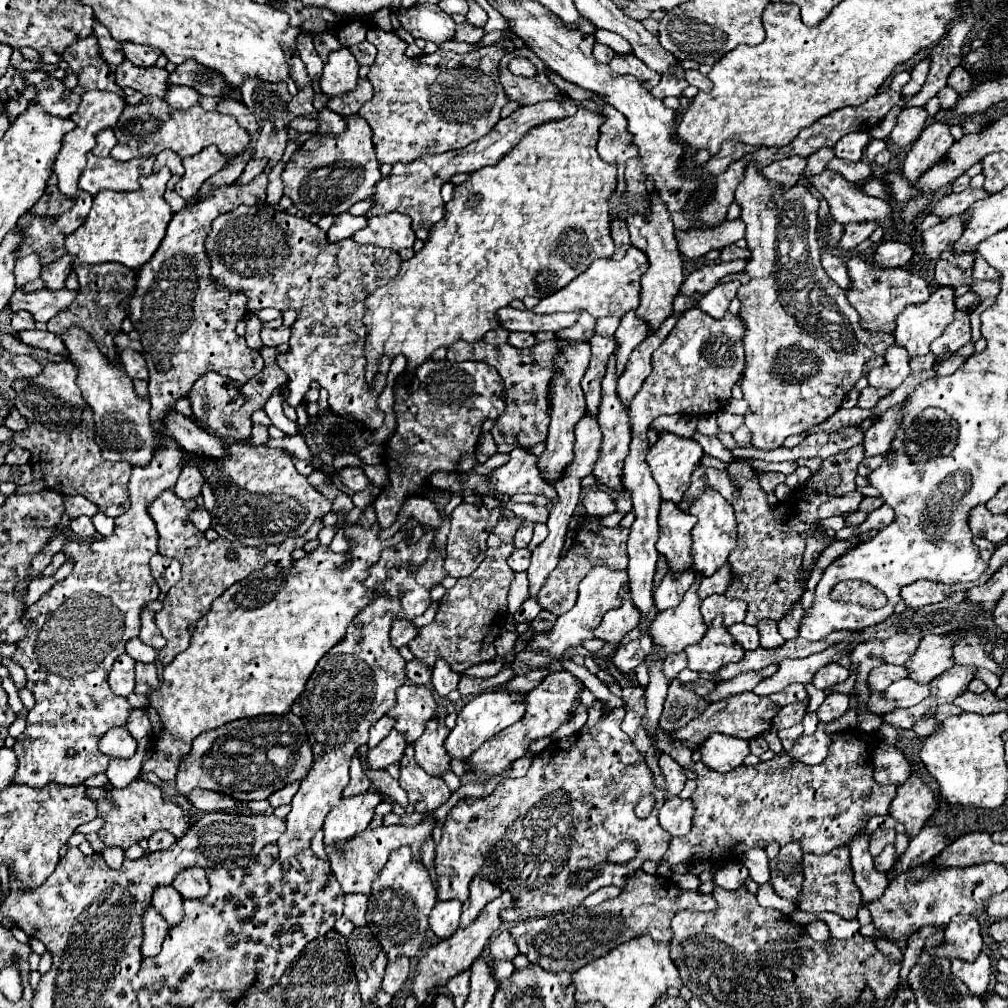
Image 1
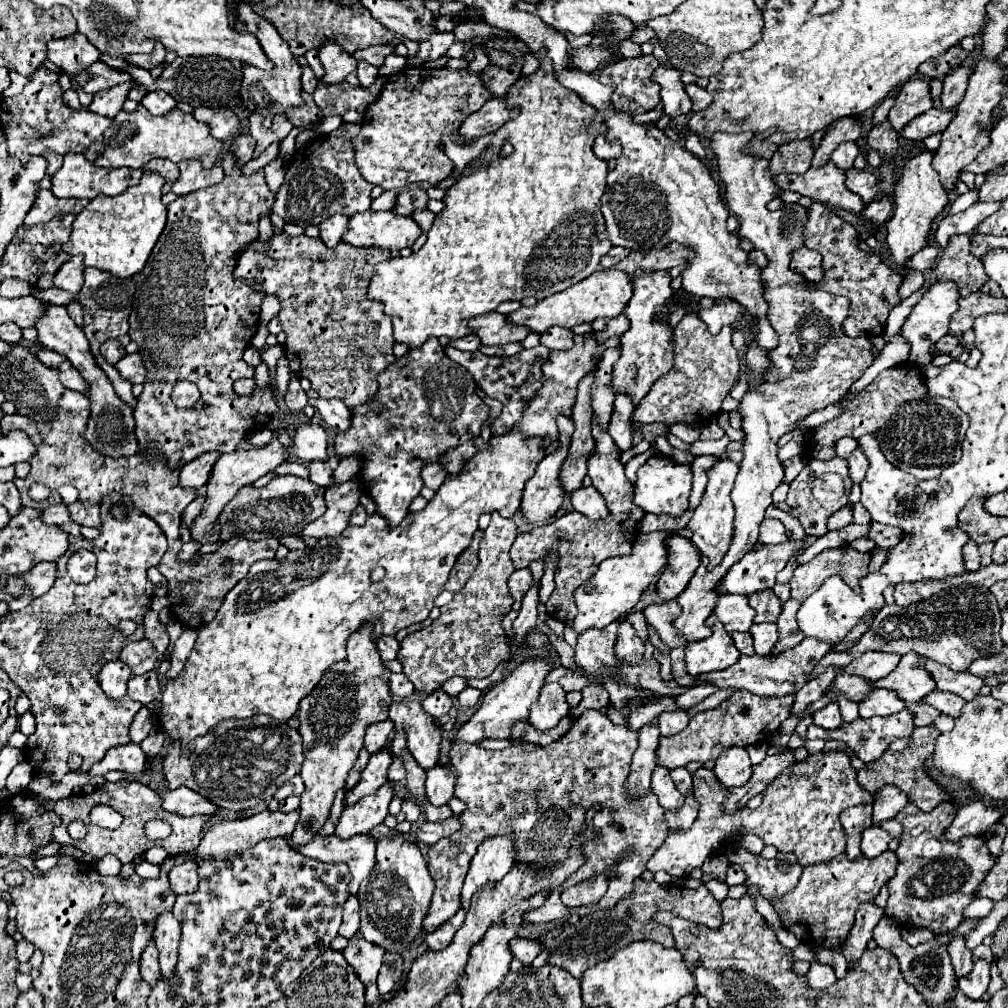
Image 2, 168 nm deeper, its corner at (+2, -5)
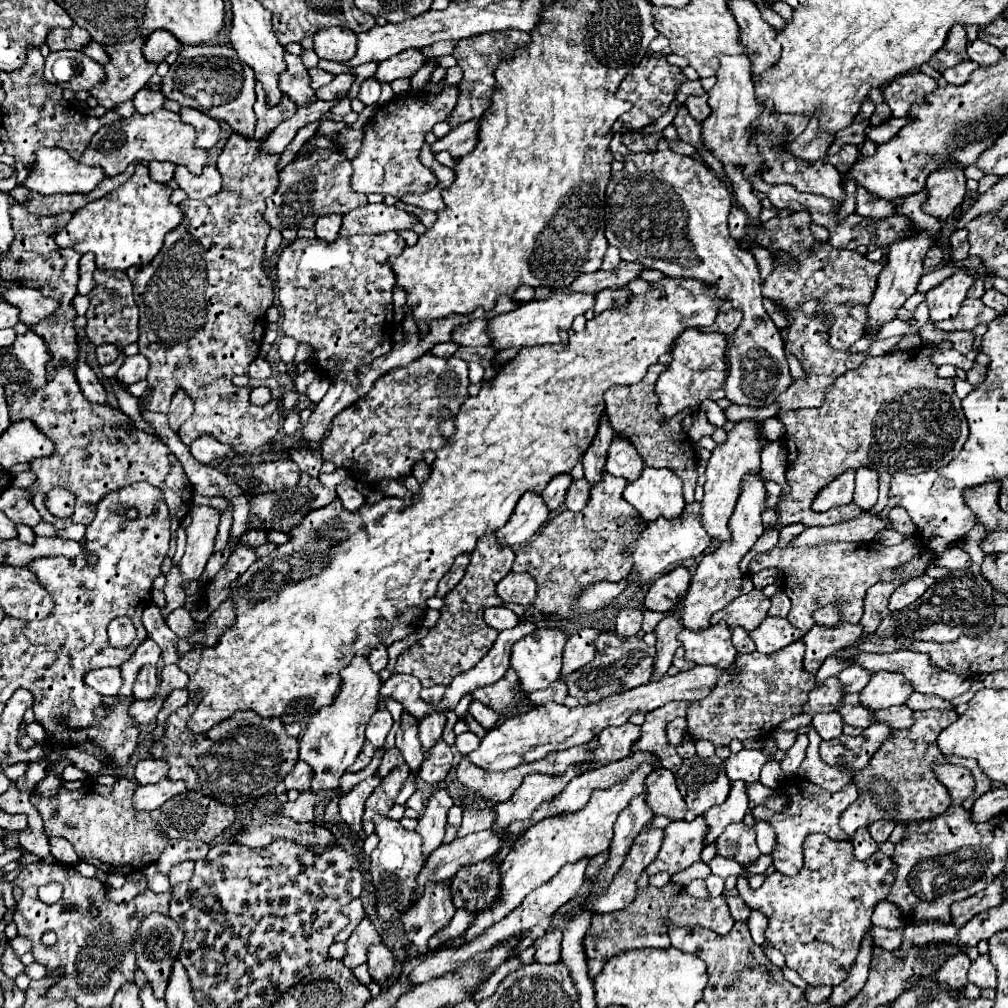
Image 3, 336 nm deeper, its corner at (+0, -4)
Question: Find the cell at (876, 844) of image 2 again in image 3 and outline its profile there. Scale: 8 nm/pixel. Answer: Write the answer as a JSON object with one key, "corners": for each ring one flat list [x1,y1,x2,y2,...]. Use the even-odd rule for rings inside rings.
{"corners":[[859,828,853,836,853,854,857,856,857,860,867,860,869,856,873,856,877,852,879,844,871,838,867,828]]}

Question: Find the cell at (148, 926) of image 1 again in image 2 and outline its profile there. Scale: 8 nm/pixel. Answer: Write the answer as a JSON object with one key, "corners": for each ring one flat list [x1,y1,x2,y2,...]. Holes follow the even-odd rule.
{"corners":[[149,941,147,949,141,955,141,975,143,975,143,979,151,987,155,987,157,981,159,981,159,977,161,977,161,973,159,973,159,961,157,961,157,949,155,949,153,941]]}

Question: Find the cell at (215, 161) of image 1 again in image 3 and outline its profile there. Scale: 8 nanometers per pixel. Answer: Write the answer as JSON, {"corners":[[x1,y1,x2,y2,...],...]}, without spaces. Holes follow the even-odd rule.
{"corners":[[177,166,175,182,181,190,187,192,189,198,207,198,221,190,221,174,215,166,205,166,199,176,193,176,185,166]]}

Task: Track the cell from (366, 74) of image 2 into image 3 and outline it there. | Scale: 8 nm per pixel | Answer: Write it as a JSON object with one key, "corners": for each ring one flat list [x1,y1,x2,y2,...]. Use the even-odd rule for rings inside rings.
{"corners":[[371,76,371,78,367,78,367,80,363,80,361,82,361,88,359,88,359,100,363,102,363,104,375,104,377,100,379,100,379,94,381,94,381,86,379,86,379,82,377,82,377,78,375,76]]}

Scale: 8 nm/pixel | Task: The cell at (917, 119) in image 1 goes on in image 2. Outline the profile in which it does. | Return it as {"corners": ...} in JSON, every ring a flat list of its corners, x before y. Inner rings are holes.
{"corners":[[911,79,901,87,899,95,895,97,895,105,889,111,889,121,899,131,903,129,903,125,907,125,917,115,929,111,931,107,933,99,929,83,925,79]]}

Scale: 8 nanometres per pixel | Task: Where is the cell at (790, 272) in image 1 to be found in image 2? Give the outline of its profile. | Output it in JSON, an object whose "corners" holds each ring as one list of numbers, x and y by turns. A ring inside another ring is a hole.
{"corners":[[747,131,737,133,737,135,735,133,713,133,709,147,717,157,719,177,721,177,721,181,725,183,725,189,727,189,725,199,727,199,731,211,739,219,739,229,737,229,739,235,749,239,755,245,755,249,763,251,769,259,769,265,761,271,761,277,767,283,763,297,769,305,767,319,779,335,779,347,771,351,773,369,767,375,767,381,763,385,759,385,757,389,751,389,749,393,745,393,743,399,741,399,741,405,739,405,739,413,743,415,743,431,745,431,745,441,743,441,745,457,741,461,741,469,739,469,739,475,735,479,735,487,731,491,731,501,733,501,733,507,735,507,735,521,733,521,735,529,733,529,731,547,729,547,727,555,723,557,723,561,713,569,707,569,707,559,701,559,701,565,697,567,697,571,695,571,693,579,689,581,687,589,677,597,677,603,681,607,681,615,677,617,675,627,687,637,687,643,705,639,705,637,711,635,711,629,705,625,705,621,713,613,715,601,719,597,715,593,715,585,719,585,719,577,723,577,723,573,727,573,727,569,731,569,731,565,735,561,739,561,739,557,743,557,747,551,751,551,757,543,759,525,765,519,765,509,773,503,771,493,783,481,783,465,777,457,777,439,781,435,793,431,795,423,803,421,809,413,837,403,839,397,843,397,849,391,849,387,865,373,865,369,875,359,873,351,871,351,873,345,871,345,869,339,865,339,865,337,851,339,841,331,841,323,843,323,843,319,847,317,847,311,849,311,847,297,831,295,831,293,821,291,821,289,811,289,811,287,807,287,807,281,801,275,789,271,791,251,799,249,803,245,803,225,807,223,807,209,797,205,797,203,795,205,785,203,783,209,779,209,779,211,767,211,767,203,769,203,769,199,775,197,773,193,779,191,779,187,773,183,771,173,767,173,767,167,769,167,767,159,743,153,743,147,749,145,753,135,755,133,747,133]]}

